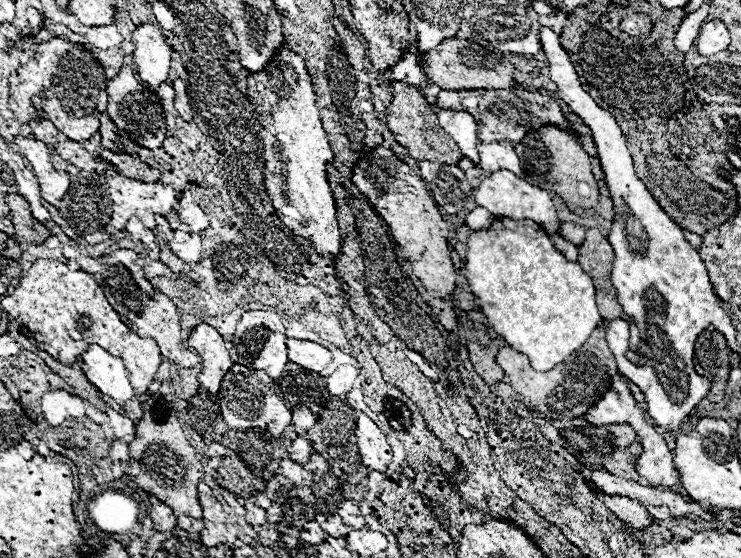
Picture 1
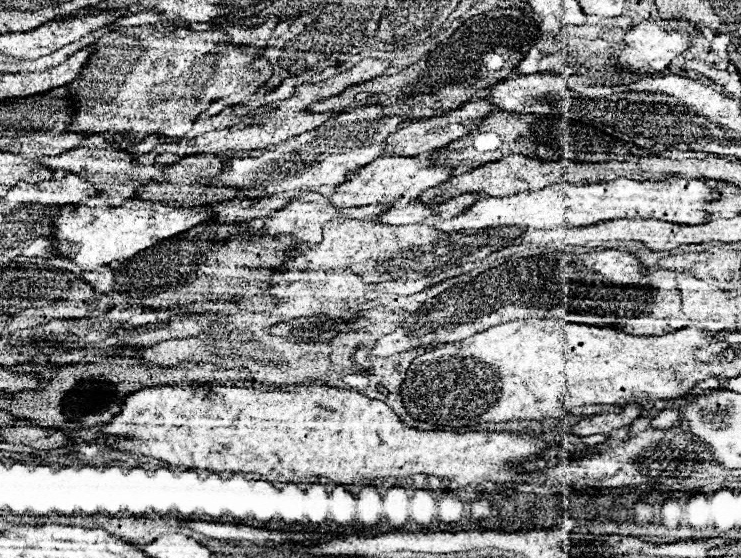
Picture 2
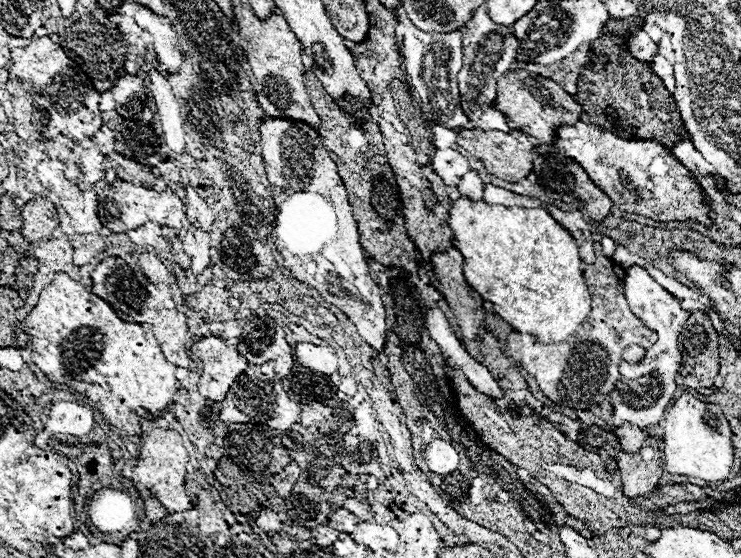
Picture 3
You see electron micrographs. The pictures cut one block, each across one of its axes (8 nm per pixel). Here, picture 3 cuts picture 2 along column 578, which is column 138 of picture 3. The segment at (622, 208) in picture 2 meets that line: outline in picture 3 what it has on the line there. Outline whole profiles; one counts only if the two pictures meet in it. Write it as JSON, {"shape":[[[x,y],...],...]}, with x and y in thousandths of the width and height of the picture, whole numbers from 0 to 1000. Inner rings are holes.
{"shape":[[[135,323],[127,330],[127,341],[132,348],[132,391],[140,409],[146,409],[157,419],[184,412],[186,405],[192,405],[200,394],[211,398],[216,405],[229,405],[238,416],[246,412],[251,401],[251,384],[248,384],[251,369],[232,344],[211,344],[205,337],[184,333],[184,330],[175,330],[167,323],[154,323],[154,326]]]}

